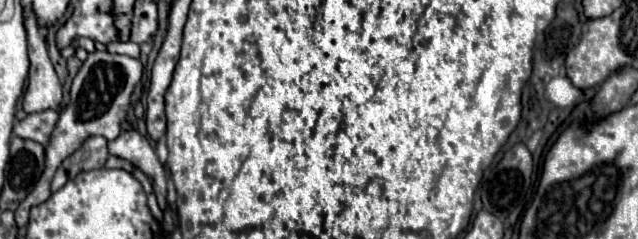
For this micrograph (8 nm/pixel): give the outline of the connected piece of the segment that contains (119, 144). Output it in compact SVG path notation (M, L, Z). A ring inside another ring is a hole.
M123 130L113 142L107 144L107 148L109 148L111 156L129 160L133 166L137 166L143 174L147 174L151 178L159 206L165 208L165 204L167 204L167 200L165 200L165 192L167 192L165 170L163 170L163 164L159 162L159 158L153 156L155 150L147 142L147 138L143 138L137 130Z

